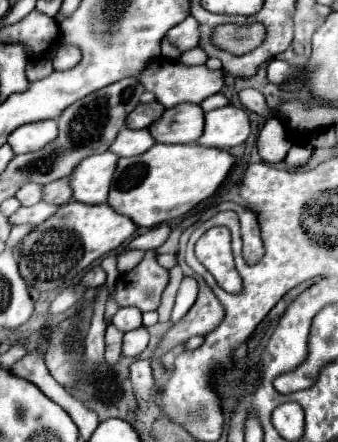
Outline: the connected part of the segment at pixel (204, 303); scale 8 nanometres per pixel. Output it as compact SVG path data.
M189 230L181 236L181 242L179 242L179 252L177 252L177 262L179 262L179 266L183 268L183 274L185 276L193 276L197 282L199 282L199 296L197 296L197 300L195 300L195 304L191 306L191 310L177 322L177 324L173 324L167 332L165 332L165 336L161 338L161 342L159 342L159 346L155 348L155 352L153 352L153 356L151 356L151 368L153 368L153 378L155 378L155 386L159 386L159 390L163 390L163 386L167 386L167 380L171 378L171 374L173 374L173 370L171 368L165 368L163 364L161 364L161 358L163 358L163 354L165 352L169 352L171 348L175 348L177 344L183 344L185 340L189 340L191 336L199 336L199 334L207 334L207 332L211 332L219 322L221 322L221 318L223 318L223 306L221 306L221 302L213 296L213 292L211 292L211 288L205 284L205 280L203 278L199 278L195 272L191 272L191 268L185 264L185 244L187 244L187 238L189 238Z

